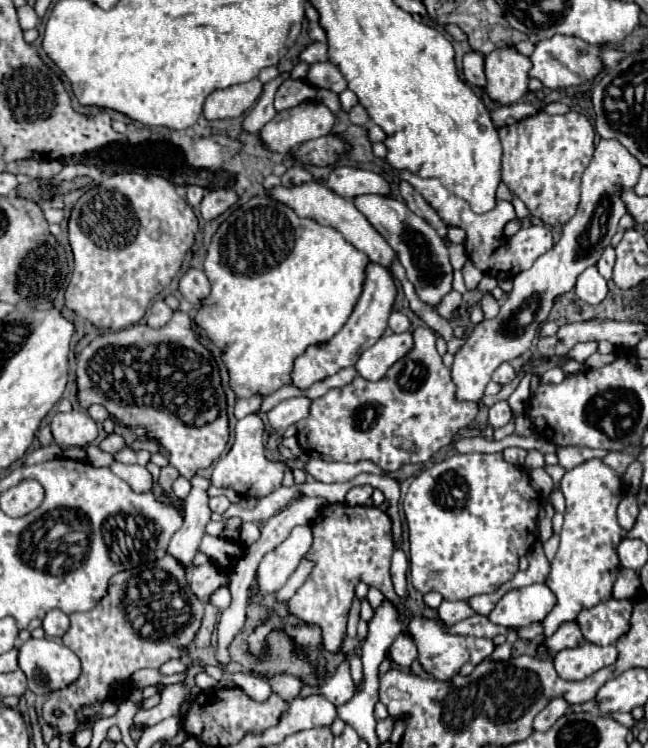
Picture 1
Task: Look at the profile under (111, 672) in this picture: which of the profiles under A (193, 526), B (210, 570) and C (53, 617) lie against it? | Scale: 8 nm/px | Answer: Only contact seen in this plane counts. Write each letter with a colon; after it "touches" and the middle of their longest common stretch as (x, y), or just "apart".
A: touches (178, 561)
B: touches (192, 590)
C: touches (67, 628)

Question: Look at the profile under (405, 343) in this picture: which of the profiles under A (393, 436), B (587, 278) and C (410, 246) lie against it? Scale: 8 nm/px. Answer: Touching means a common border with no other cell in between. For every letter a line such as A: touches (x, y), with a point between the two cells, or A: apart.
A: touches (393, 364)
B: apart
C: apart

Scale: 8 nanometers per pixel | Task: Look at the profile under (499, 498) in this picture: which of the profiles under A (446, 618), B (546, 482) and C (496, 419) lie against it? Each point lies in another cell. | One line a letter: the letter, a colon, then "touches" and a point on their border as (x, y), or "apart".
A: touches (455, 601)
B: touches (534, 487)
C: apart

